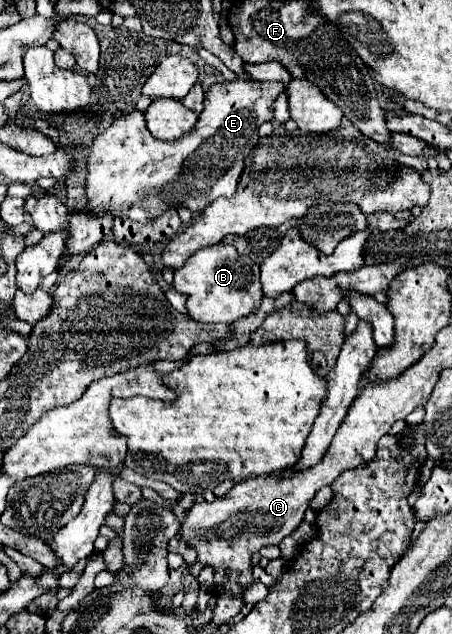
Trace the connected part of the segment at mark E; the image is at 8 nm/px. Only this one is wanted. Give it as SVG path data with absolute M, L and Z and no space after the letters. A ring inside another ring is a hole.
M242 78L236 82L214 84L204 90L204 110L198 126L178 142L162 142L152 138L146 128L144 112L140 110L132 110L130 114L116 118L102 134L94 138L92 146L88 148L84 210L94 214L94 218L126 216L134 222L148 224L170 208L188 208L194 216L198 216L216 198L232 198L244 172L244 160L258 142L258 128L260 124L272 120L274 100L280 92L284 92L284 84L280 82L264 82L264 88Z

